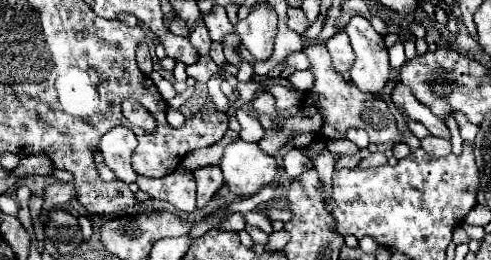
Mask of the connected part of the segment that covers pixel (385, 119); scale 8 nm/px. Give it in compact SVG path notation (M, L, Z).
M306 45L302 49L302 53L308 57L310 61L310 71L314 73L314 87L310 91L306 91L304 95L304 101L300 105L300 111L292 117L286 117L284 119L284 125L276 125L276 119L278 115L282 113L280 109L276 109L276 101L270 93L260 93L252 99L252 109L262 115L266 113L270 119L272 119L272 127L268 131L264 131L264 137L258 141L260 149L268 155L276 155L278 149L294 135L298 133L310 133L318 139L344 139L346 137L346 131L350 127L360 127L360 129L366 129L368 135L370 135L370 141L380 145L380 143L398 143L402 141L398 129L396 129L396 119L394 115L390 113L388 105L374 97L374 95L368 95L368 93L362 93L354 83L348 83L340 73L336 73L330 65L330 53L326 51L324 45Z

